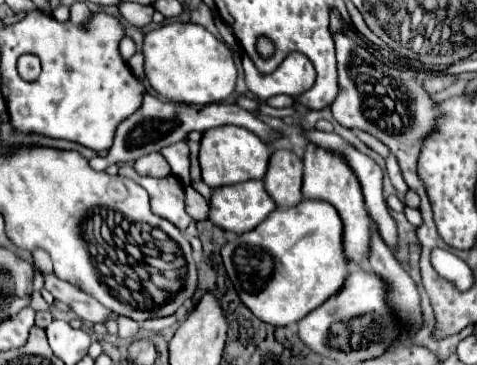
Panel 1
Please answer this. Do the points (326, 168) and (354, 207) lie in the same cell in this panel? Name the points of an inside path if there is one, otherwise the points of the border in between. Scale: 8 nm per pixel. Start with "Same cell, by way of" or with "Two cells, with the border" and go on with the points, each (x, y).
Same cell, by way of (342, 188)

